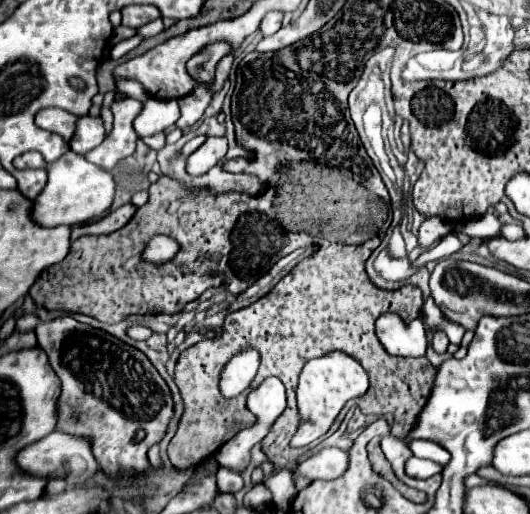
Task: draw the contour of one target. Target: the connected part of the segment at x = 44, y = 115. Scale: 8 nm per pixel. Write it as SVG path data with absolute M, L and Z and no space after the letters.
M42 109L36 115L36 125L40 129L54 131L54 133L62 135L64 141L68 143L72 139L72 135L74 135L76 119L80 119L80 115L72 115L72 113L64 111L64 109Z

